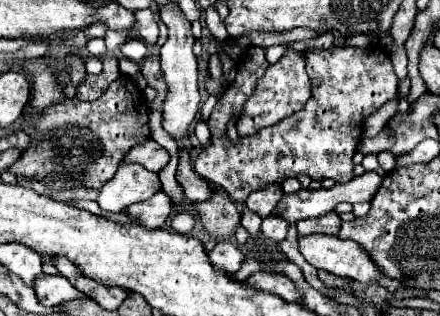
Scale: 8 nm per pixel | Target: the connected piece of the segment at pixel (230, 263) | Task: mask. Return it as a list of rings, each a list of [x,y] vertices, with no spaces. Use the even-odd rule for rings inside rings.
[[[218,242],[214,246],[214,250],[208,254],[208,258],[216,270],[220,270],[220,272],[226,270],[228,274],[236,274],[240,270],[242,262],[246,260],[244,252],[232,242]]]

